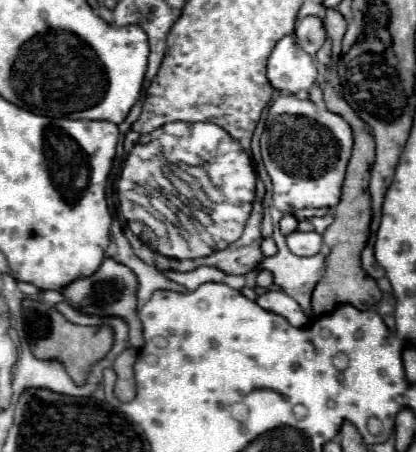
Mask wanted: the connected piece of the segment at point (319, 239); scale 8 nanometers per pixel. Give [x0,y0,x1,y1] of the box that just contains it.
[287,231,323,257]

